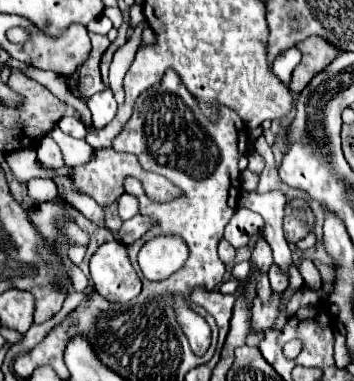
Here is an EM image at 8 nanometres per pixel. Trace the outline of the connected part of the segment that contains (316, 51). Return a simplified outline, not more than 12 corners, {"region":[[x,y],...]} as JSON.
{"region":[[322,38],[298,44],[302,62],[288,84],[292,94],[302,92],[338,50]]}

